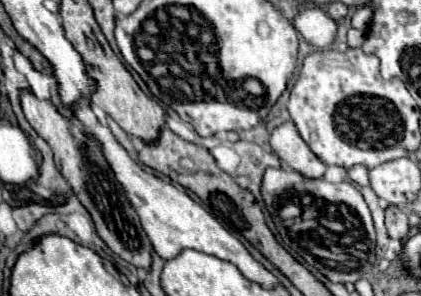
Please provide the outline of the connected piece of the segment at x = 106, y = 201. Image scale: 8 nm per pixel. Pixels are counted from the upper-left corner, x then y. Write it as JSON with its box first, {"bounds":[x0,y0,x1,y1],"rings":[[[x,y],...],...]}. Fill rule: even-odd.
{"bounds":[21,89,151,269],"rings":[[[21,89],[21,105],[31,127],[49,143],[55,155],[55,165],[59,167],[61,175],[69,181],[77,199],[91,213],[99,237],[121,259],[133,263],[135,267],[149,269],[151,265],[149,237],[143,231],[139,215],[129,203],[123,187],[119,185],[117,189],[117,179],[115,179],[115,173],[111,171],[111,165],[107,163],[103,155],[103,145],[97,139],[93,139],[93,135],[85,127],[75,123],[73,119],[63,117],[59,109],[53,105],[53,101],[41,101],[29,89]]]}

